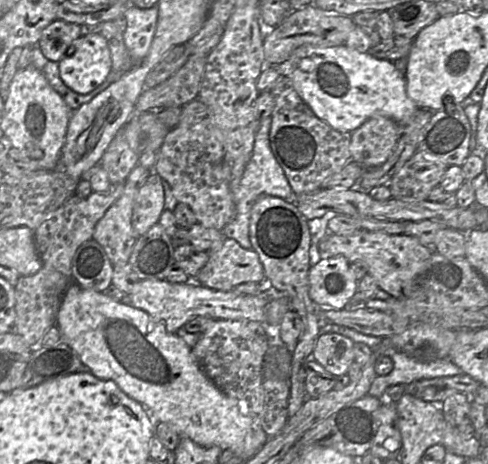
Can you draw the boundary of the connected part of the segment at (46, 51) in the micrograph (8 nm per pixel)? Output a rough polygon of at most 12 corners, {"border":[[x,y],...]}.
{"border":[[55,20],[42,30],[38,46],[59,62],[81,35],[80,25]]}

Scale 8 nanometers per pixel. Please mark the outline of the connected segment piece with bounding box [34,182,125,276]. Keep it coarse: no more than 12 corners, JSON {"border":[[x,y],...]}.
{"border":[[125,182],[74,194],[34,230],[43,267],[71,276],[72,259]]}

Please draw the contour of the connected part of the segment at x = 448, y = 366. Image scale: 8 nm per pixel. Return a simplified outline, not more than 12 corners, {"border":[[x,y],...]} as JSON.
{"border":[[385,348],[393,370],[377,375],[367,394],[392,385],[463,374],[449,358],[424,361]]}

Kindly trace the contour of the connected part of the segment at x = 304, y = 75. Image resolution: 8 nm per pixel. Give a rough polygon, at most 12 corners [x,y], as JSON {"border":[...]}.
{"border":[[304,44],[291,80],[318,118],[403,128],[419,108],[393,62]]}

